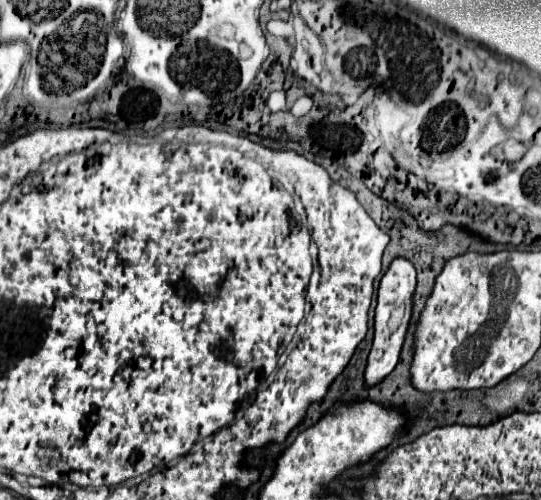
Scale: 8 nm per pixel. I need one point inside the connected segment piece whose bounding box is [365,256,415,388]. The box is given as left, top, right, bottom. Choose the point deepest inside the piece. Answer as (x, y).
(393, 312)

